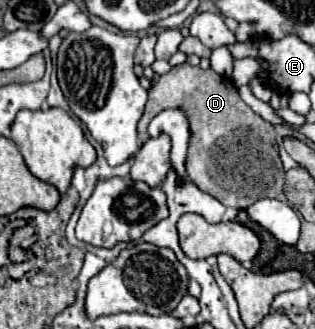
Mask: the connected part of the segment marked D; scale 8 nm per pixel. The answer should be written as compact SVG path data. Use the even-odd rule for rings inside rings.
M188 63L172 67L168 73L160 75L158 81L152 83L148 91L148 103L144 107L142 119L138 121L138 139L140 143L148 141L148 123L154 115L168 107L182 107L190 119L190 149L186 161L186 173L194 185L198 185L204 193L216 197L224 207L242 209L242 197L234 197L234 193L222 193L214 181L210 181L210 173L206 173L206 153L210 153L210 145L222 137L222 133L234 133L234 129L274 129L268 121L256 115L238 95L238 89L232 85L228 77L218 75L214 69L192 67Z

